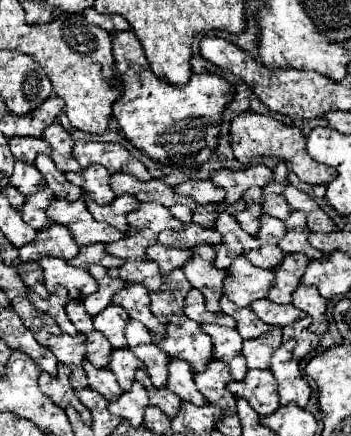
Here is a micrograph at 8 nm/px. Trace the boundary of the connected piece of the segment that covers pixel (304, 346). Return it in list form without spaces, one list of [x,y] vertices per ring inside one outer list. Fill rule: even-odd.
[[[296,322],[290,325],[290,331],[295,333],[295,339],[297,339],[297,347],[293,351],[295,359],[305,359],[311,351],[315,351],[319,347],[319,335],[315,333],[309,333],[309,331],[301,331],[301,328],[297,325],[300,325],[300,322]],[[299,330],[301,333],[299,333]]]

